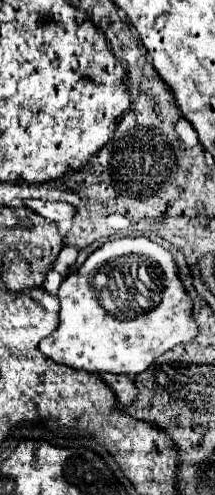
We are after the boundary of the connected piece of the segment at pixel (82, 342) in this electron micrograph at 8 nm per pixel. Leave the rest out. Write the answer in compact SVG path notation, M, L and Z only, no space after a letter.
M143 239L109 241L101 249L93 251L83 267L63 279L57 293L61 303L59 327L51 337L41 341L41 353L57 363L89 373L139 375L165 351L173 349L179 343L189 343L195 339L197 323L191 317L193 301L185 293L185 287L177 275L173 255L155 243L155 283L143 283L137 273L141 259L141 241Z

